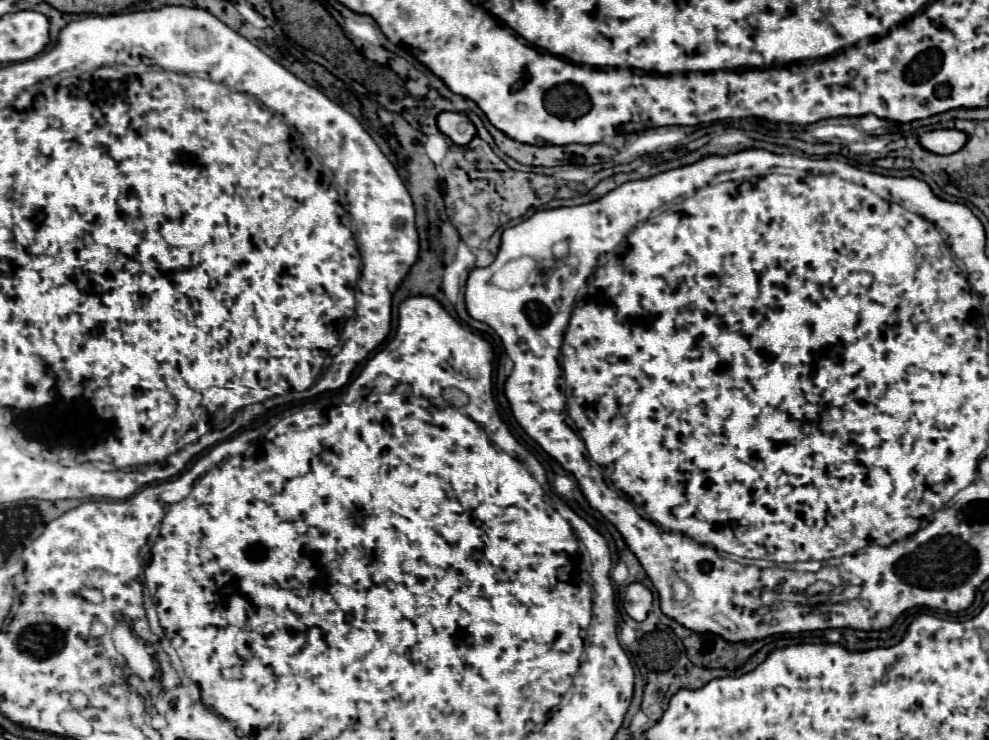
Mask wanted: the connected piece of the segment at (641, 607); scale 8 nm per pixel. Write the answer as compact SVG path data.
M641 583L627 585L623 607L631 619L645 621L649 609L651 609L651 603L653 603L653 595L645 585L641 585Z

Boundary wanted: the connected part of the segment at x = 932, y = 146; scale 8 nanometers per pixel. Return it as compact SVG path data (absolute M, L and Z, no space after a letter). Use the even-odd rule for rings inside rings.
M939 129L939 131L927 131L927 133L919 135L921 145L927 151L933 151L937 155L957 153L967 143L967 139L969 137L957 129Z

